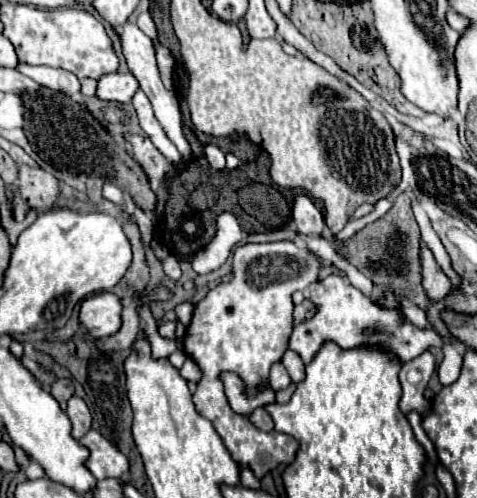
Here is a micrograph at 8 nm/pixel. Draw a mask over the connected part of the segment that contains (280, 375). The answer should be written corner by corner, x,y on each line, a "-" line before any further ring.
281,363
273,365
273,369
271,369
271,373
269,373
269,383
271,383
271,389
273,389
273,391
281,391
281,389
289,387
291,379
289,379
289,375
285,373
285,367
283,367

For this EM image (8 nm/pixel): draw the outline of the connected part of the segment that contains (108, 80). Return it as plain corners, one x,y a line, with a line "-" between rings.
109,73
99,79
97,97
101,101
117,101
129,105
135,91
139,89
139,81
133,73

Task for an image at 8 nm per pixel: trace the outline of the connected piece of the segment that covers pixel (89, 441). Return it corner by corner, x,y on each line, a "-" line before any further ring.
91,429
81,439
81,445
85,445
91,451
87,465
89,465
89,471
97,479
125,477
129,473
129,459
111,441
107,441
99,431

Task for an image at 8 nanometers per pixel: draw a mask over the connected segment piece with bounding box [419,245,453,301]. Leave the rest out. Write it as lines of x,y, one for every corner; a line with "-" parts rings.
421,245
419,261
421,261
421,277
423,277
423,287
425,287
427,297
431,301
445,299
453,291
453,287
451,287
451,281
447,279
447,275
437,265
437,261
427,245

